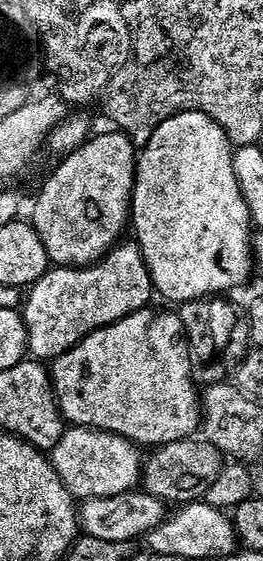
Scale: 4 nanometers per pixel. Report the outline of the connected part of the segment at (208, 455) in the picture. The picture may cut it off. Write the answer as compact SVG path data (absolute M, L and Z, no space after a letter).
M187 436L151 449L141 463L141 489L161 498L166 504L185 504L201 499L205 490L221 472L224 455L210 442L193 442L194 440L193 437Z

